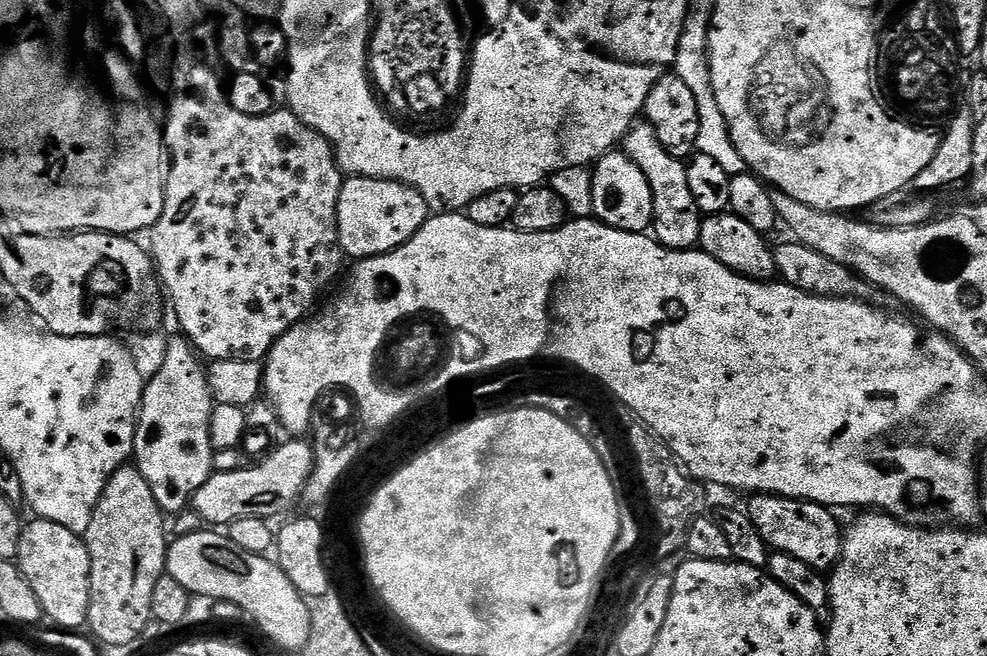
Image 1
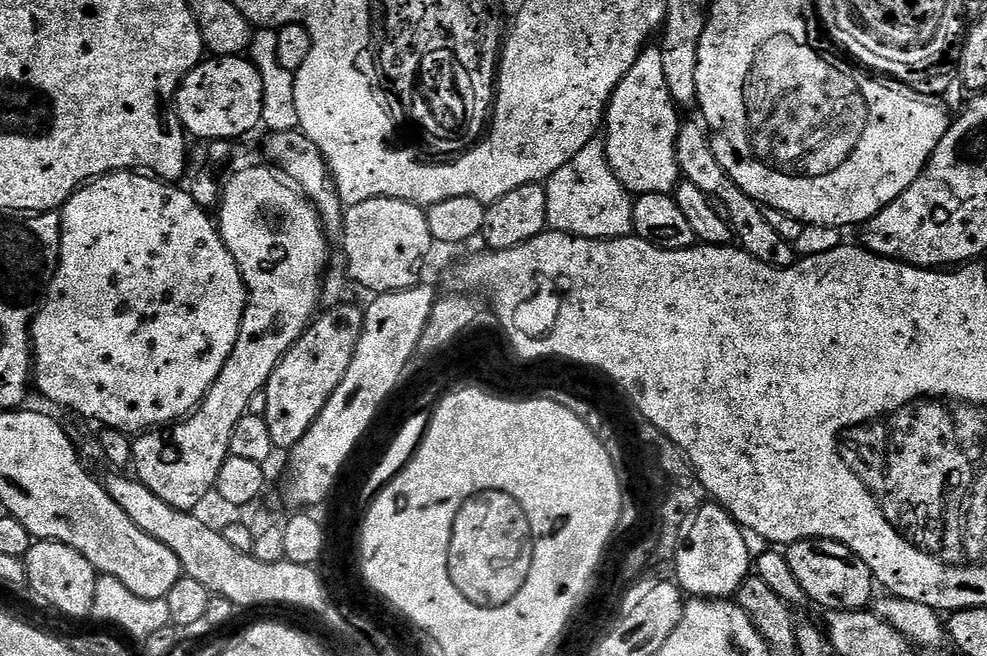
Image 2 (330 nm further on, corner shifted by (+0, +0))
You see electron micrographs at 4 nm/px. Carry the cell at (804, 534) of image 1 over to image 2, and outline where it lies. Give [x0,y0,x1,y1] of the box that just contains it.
[787,540,874,612]

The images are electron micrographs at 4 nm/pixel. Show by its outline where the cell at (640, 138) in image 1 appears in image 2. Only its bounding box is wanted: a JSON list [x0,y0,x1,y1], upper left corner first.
[606,47,682,196]

